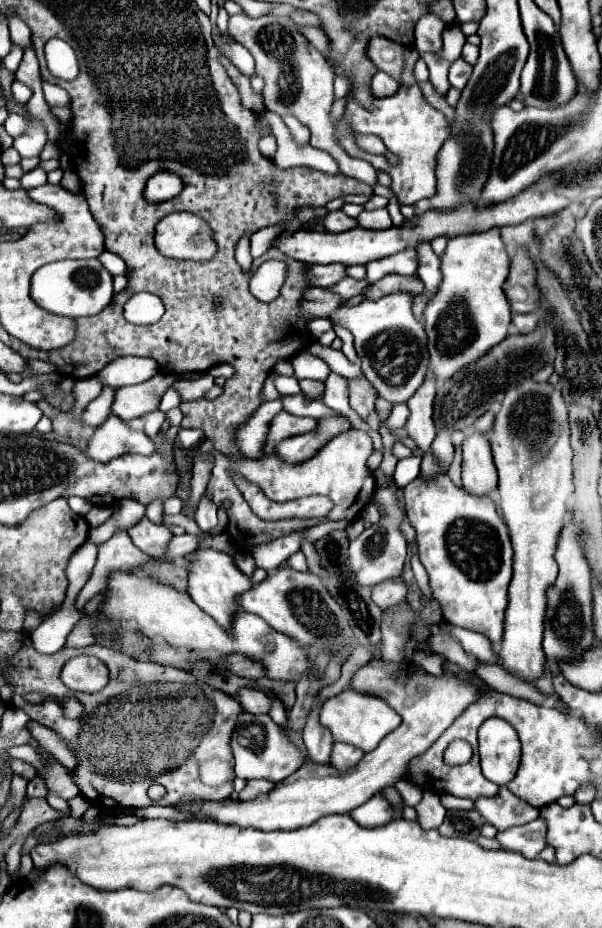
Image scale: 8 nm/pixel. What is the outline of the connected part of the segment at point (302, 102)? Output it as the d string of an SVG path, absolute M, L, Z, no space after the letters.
M235 14L229 18L229 34L243 44L255 58L255 74L265 80L263 88L263 104L269 112L277 116L295 116L301 124L309 126L311 130L311 146L327 152L337 164L341 174L359 178L361 182L375 186L377 182L377 170L359 158L351 158L345 154L345 150L335 142L335 126L329 118L331 104L335 100L333 96L333 68L323 54L309 44L309 40L299 32L299 28L293 24L287 16L261 16L261 18L249 18L247 14Z

